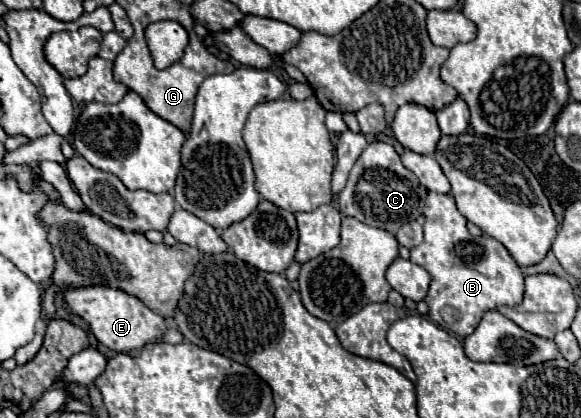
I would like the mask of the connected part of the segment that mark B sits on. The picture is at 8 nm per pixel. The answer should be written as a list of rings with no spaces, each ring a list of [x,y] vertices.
[[[430,191],[424,199],[422,213],[426,217],[424,241],[410,251],[410,261],[424,267],[432,277],[424,301],[428,303],[428,315],[434,323],[450,333],[466,337],[476,329],[484,311],[500,305],[514,307],[520,303],[524,295],[524,275],[520,265],[500,241],[488,235],[470,235],[466,227],[468,221],[456,209],[450,193],[440,195]]]

